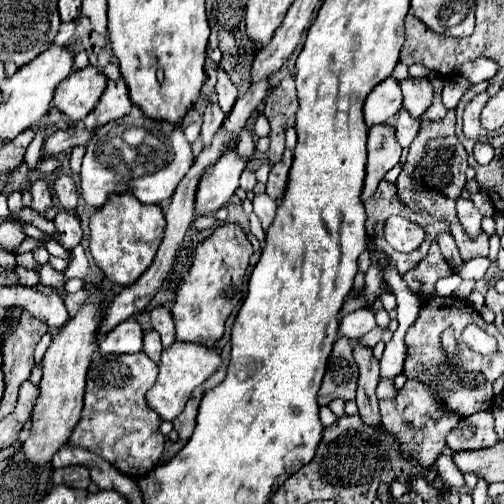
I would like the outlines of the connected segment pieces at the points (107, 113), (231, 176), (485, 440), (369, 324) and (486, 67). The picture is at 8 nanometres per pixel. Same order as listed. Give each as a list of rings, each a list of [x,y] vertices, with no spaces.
[[[110,80],[98,104],[82,122],[88,130],[94,130],[94,128],[104,126],[110,120],[130,114],[130,108],[132,108],[132,100],[128,96],[128,86],[118,86],[116,82]]]
[[[230,150],[212,168],[208,168],[196,192],[196,212],[210,214],[226,206],[226,202],[236,192],[240,174],[248,166],[248,162],[250,158],[240,156],[236,150]]]
[[[492,410],[476,412],[468,418],[462,418],[458,422],[458,426],[446,436],[446,446],[452,452],[490,448],[496,442],[498,442],[498,436],[494,432],[494,414],[492,414]]]
[[[360,308],[360,310],[352,312],[352,314],[346,314],[340,320],[340,334],[350,338],[350,340],[358,340],[366,332],[370,332],[374,326],[376,326],[376,320],[374,320],[372,310]]]
[[[476,58],[476,60],[472,60],[472,62],[466,62],[456,74],[458,74],[458,76],[464,76],[464,78],[468,78],[472,84],[476,84],[476,82],[490,80],[499,70],[500,66],[498,66],[494,60],[490,60],[490,58]]]

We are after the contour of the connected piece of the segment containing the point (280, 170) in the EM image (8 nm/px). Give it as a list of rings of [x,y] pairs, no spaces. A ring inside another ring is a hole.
[[[286,150],[282,162],[276,164],[270,170],[270,178],[266,182],[266,194],[274,200],[280,200],[284,196],[284,190],[286,190],[286,184],[288,184],[288,172],[290,172],[290,166],[292,166],[292,158],[294,158],[292,150]]]

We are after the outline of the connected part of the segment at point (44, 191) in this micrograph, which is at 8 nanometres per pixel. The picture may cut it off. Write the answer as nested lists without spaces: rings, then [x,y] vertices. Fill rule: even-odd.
[[[38,178],[38,180],[32,184],[30,192],[32,192],[32,206],[30,206],[30,208],[32,208],[34,212],[38,212],[38,214],[46,214],[46,208],[52,204],[52,194],[50,194],[48,182],[42,180],[42,178]]]

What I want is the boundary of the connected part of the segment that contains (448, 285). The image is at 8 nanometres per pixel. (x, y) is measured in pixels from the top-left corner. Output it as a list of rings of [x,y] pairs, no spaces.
[[[452,274],[452,276],[444,278],[444,280],[440,280],[440,284],[436,284],[436,294],[450,296],[458,288],[458,284],[460,284],[460,276],[458,274]]]

